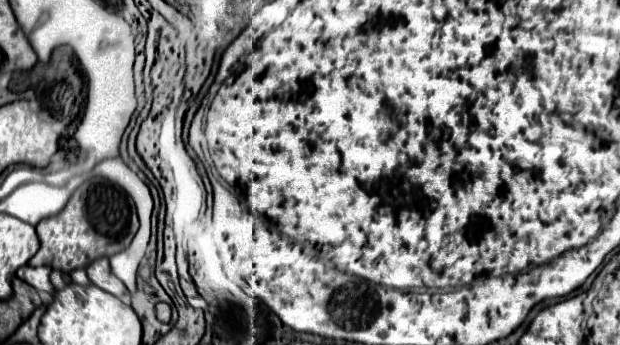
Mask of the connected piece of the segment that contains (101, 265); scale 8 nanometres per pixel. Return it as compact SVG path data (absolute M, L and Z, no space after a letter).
M100 257L100 259L92 261L92 263L86 267L86 273L88 273L90 281L92 281L96 287L100 287L100 289L104 289L104 291L108 291L108 293L112 293L112 295L116 295L116 297L122 297L122 295L126 293L126 287L122 285L122 281L110 271L110 263L108 263L106 257Z

